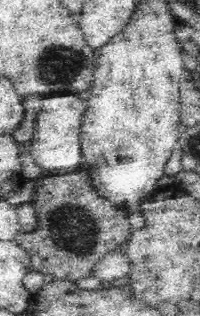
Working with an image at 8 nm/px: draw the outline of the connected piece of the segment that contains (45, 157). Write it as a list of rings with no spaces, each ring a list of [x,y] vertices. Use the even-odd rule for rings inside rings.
[[[49,94],[41,96],[41,110],[36,112],[33,138],[27,143],[33,159],[39,166],[52,174],[63,174],[79,171],[86,167],[88,160],[81,149],[81,128],[88,102],[85,95]]]

